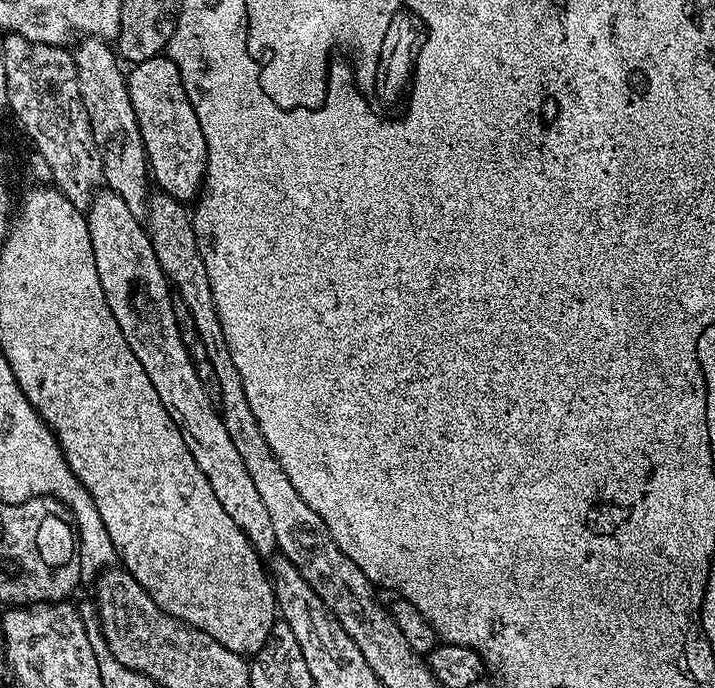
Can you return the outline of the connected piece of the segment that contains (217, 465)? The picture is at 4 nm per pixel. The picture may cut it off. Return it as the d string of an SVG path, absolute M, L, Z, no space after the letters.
M107 190L97 191L93 195L86 209L86 219L90 242L94 246L98 282L102 282L110 314L114 314L114 322L118 322L122 338L126 338L130 350L134 350L134 358L142 362L146 378L154 382L154 390L158 390L158 398L162 406L166 406L166 414L170 414L174 426L178 426L182 442L186 442L190 454L194 454L198 470L206 474L206 482L210 482L210 490L214 490L214 498L218 498L222 510L230 514L234 526L246 534L261 557L271 557L277 547L270 514L262 498L258 498L258 490L234 442L230 442L230 434L226 434L224 420L213 397L212 400L208 397L196 373L197 365L189 353L181 325L176 325L176 312L172 309L173 293L163 270L158 266L158 258L154 254L154 246L150 246L147 231L141 221L130 214L122 198Z

